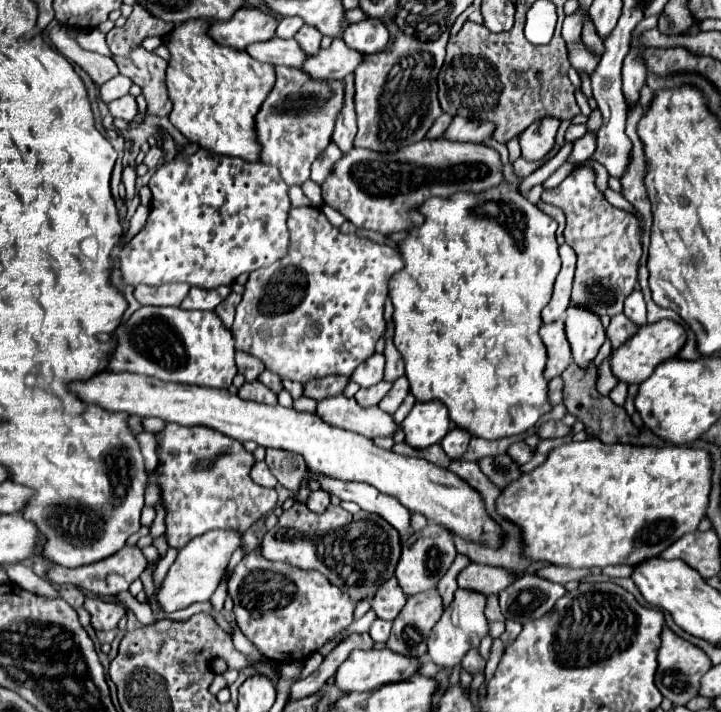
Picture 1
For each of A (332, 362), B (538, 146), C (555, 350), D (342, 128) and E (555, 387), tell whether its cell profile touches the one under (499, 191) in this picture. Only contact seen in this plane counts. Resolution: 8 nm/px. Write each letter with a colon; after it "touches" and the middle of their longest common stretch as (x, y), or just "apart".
A: touches (397, 271)
B: apart
C: touches (545, 352)
D: apart
E: touches (547, 394)

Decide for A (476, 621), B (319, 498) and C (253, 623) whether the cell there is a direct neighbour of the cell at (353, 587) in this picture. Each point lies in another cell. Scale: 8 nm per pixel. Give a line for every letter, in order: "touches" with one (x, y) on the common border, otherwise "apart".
A: apart
B: touches (314, 512)
C: touches (309, 570)

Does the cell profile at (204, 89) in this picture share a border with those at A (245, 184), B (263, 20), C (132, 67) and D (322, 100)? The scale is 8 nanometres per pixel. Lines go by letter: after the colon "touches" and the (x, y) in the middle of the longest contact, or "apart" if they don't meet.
A: touches (229, 155)
B: touches (219, 43)
C: touches (167, 89)
D: touches (258, 110)

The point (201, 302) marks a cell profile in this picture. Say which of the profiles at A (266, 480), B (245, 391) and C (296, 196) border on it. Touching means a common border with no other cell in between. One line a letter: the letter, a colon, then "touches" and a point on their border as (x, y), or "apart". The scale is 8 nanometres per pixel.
A: apart
B: apart
C: apart

